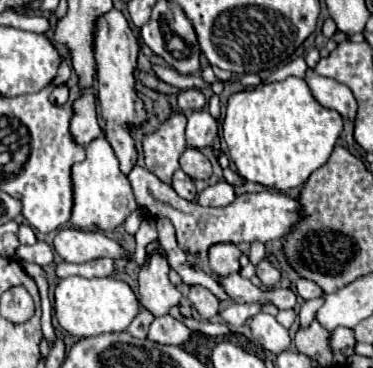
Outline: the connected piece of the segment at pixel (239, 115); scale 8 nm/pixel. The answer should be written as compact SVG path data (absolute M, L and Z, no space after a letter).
M299 77L233 93L223 119L223 139L237 173L247 181L275 191L289 191L303 185L315 169L325 165L341 129L341 115L325 109Z

